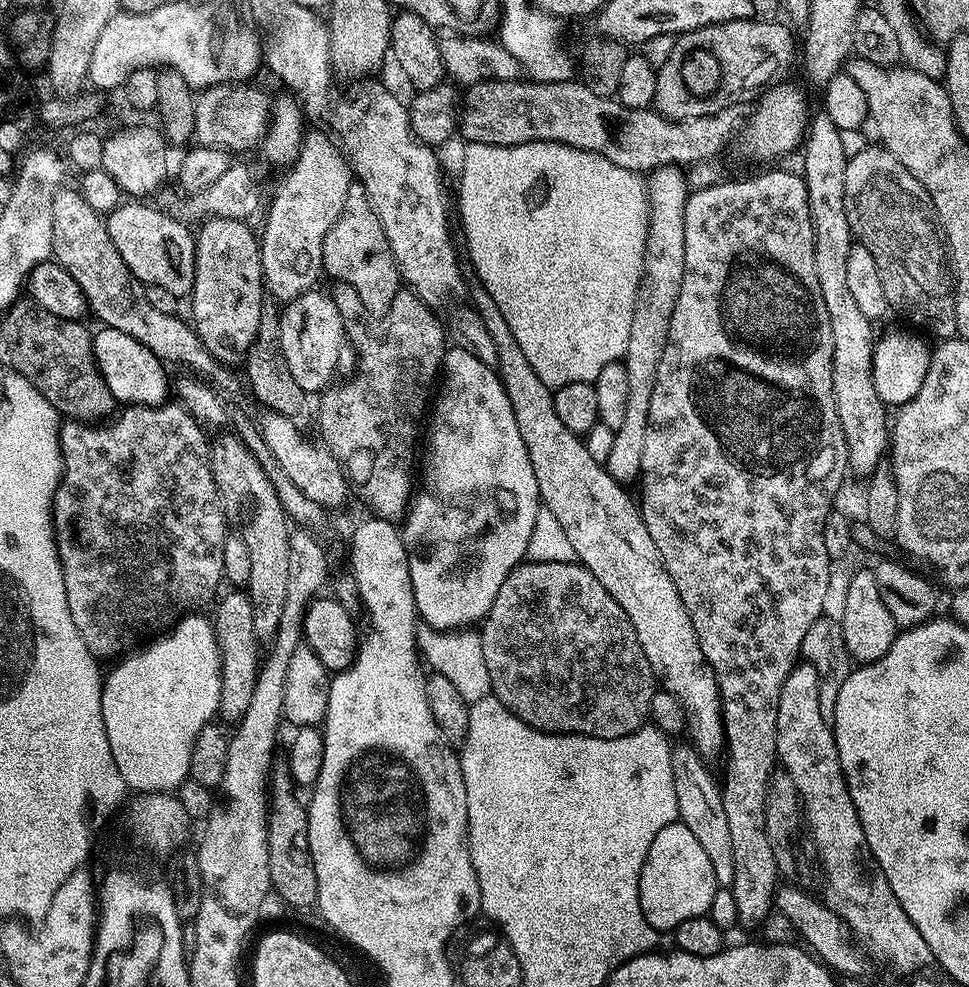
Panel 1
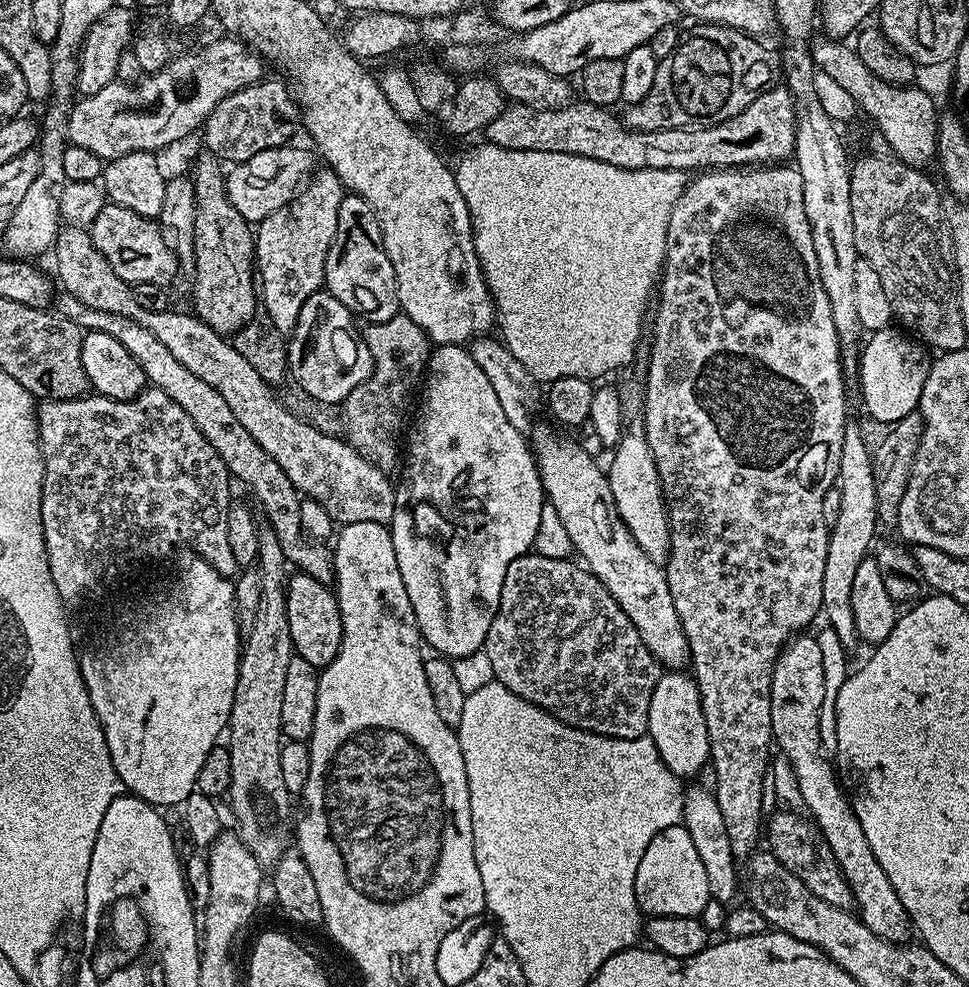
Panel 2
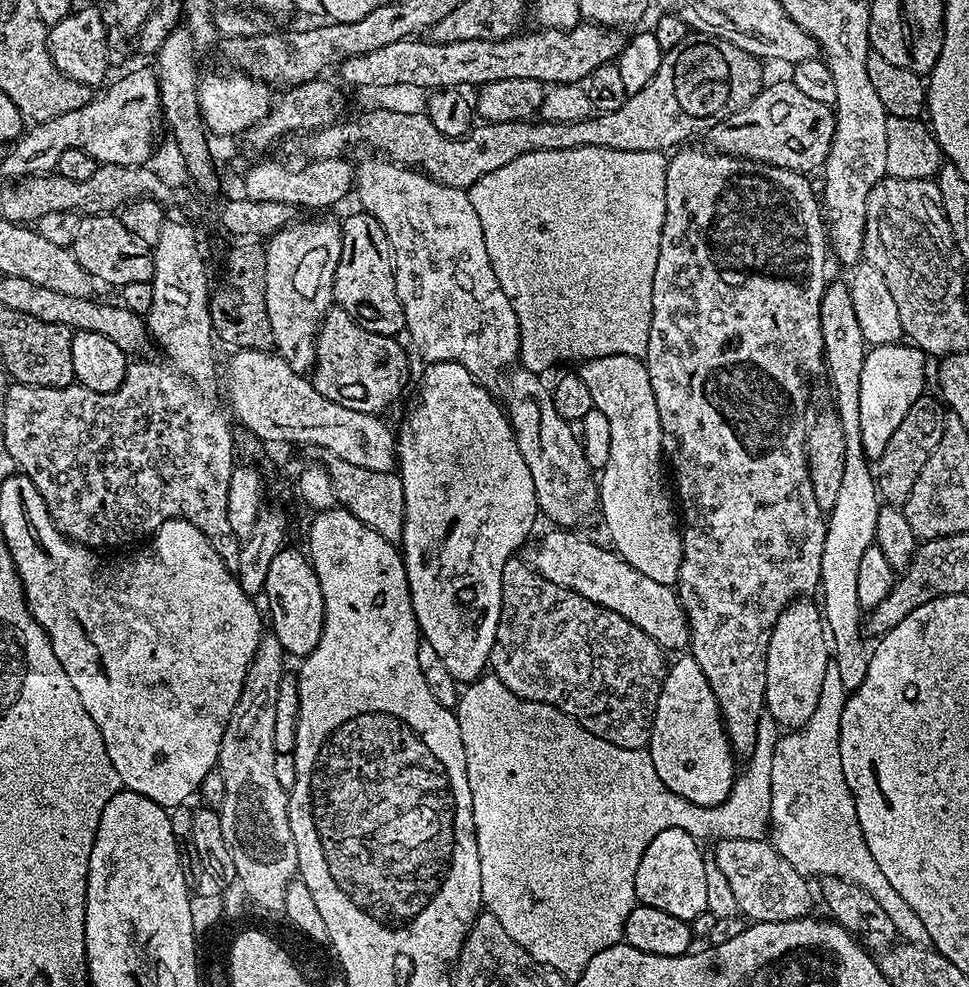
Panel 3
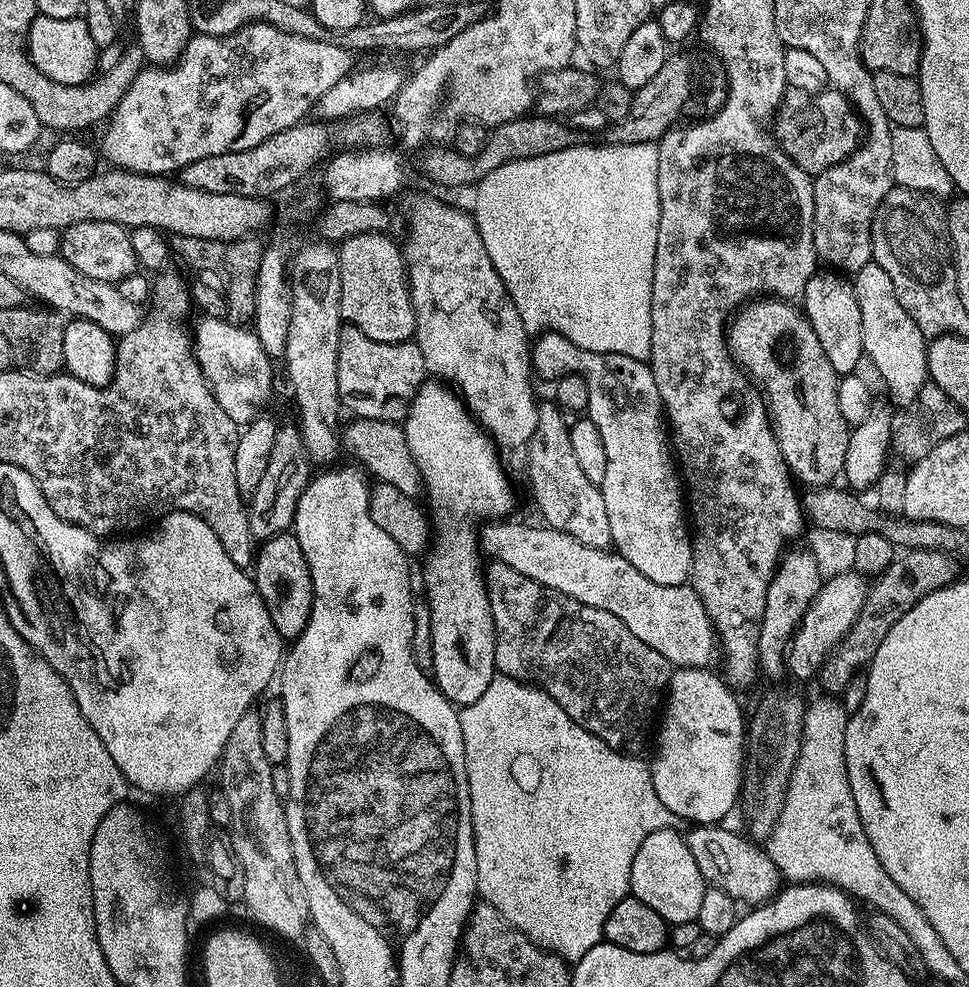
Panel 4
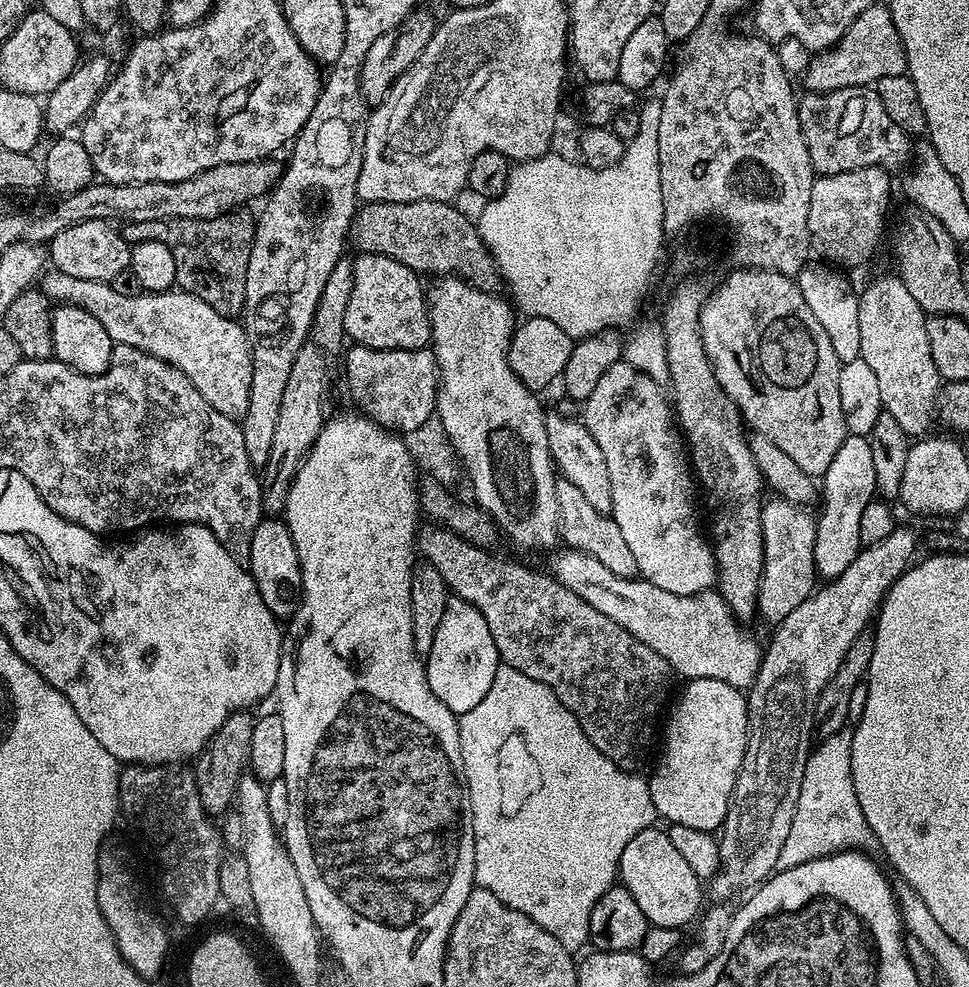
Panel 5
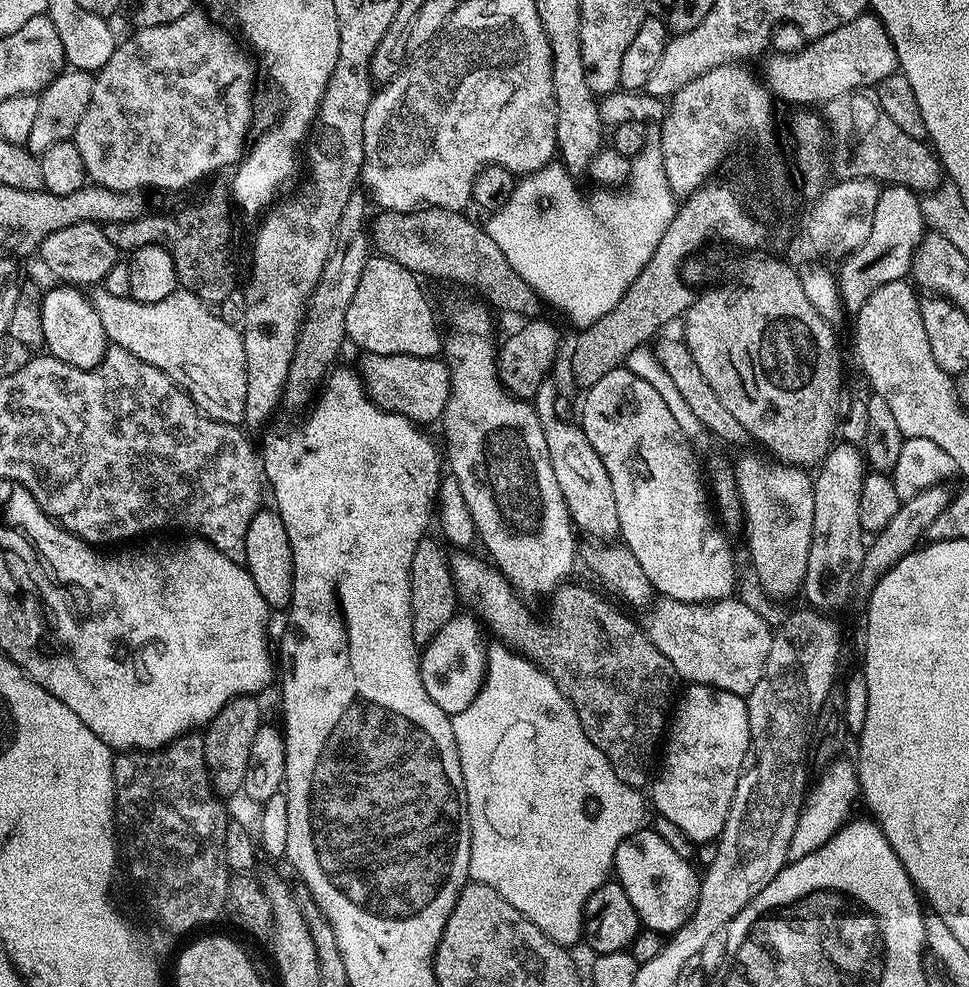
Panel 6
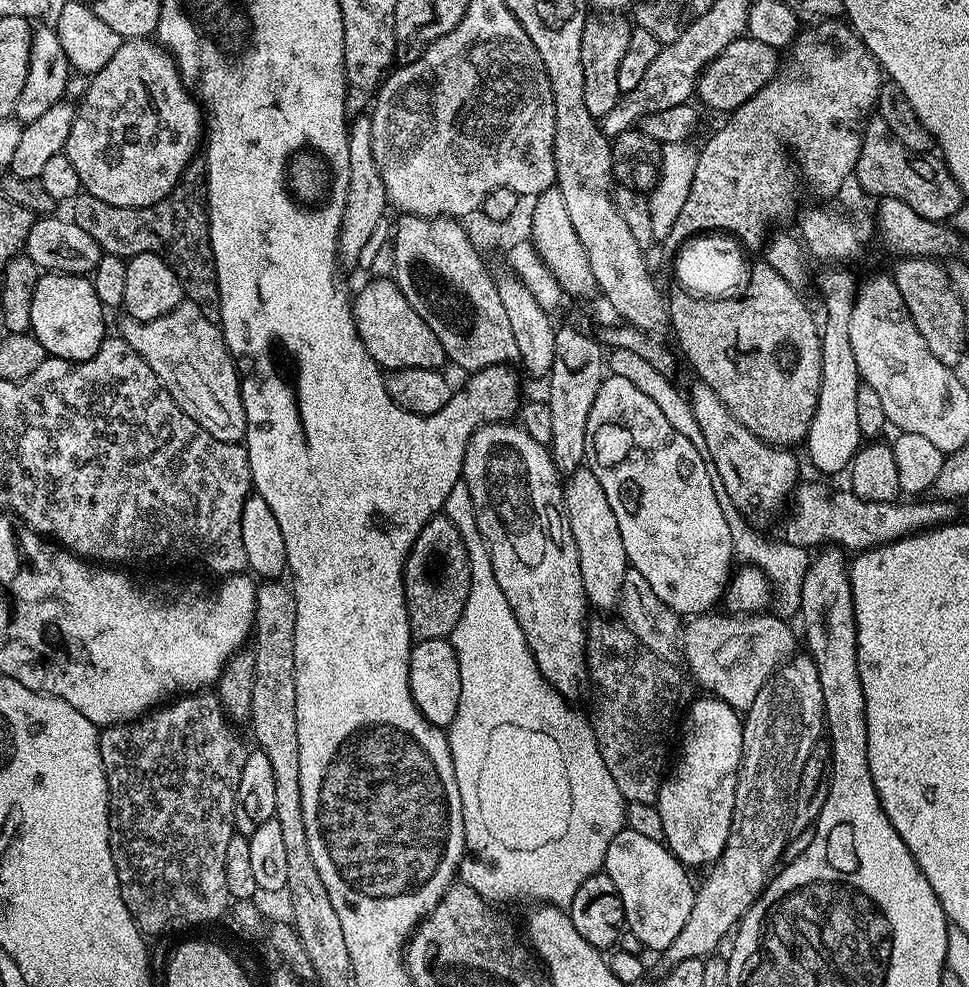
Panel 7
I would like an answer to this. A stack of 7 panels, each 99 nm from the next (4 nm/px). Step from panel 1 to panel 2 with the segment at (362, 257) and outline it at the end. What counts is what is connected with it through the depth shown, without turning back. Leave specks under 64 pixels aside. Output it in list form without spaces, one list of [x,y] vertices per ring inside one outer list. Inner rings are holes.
[[[345,195],[343,202],[341,202],[338,206],[338,230],[334,234],[334,242],[330,246],[330,250],[326,254],[326,266],[324,267],[324,288],[334,298],[338,298],[338,302],[342,302],[347,308],[352,309],[353,313],[355,313],[357,317],[365,316],[363,319],[370,324],[390,322],[390,318],[394,318],[400,312],[400,299],[398,298],[398,290],[396,289],[396,275],[394,274],[394,266],[390,266],[390,258],[384,249],[384,235],[380,229],[380,223],[376,217],[375,210],[373,210],[370,206],[370,202],[366,202],[358,195]]]

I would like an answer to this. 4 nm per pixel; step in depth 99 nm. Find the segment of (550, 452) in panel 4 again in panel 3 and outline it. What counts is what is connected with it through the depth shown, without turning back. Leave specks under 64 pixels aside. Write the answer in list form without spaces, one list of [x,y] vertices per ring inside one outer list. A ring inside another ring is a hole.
[[[516,366],[504,378],[502,404],[512,424],[512,432],[516,435],[518,450],[522,450],[526,466],[530,466],[537,509],[542,513],[543,519],[545,516],[546,519],[553,520],[557,529],[579,529],[579,524],[598,508],[598,480],[586,462],[580,436],[572,433],[573,425],[564,420],[558,410],[554,410],[552,389],[540,381],[543,379],[537,373]]]

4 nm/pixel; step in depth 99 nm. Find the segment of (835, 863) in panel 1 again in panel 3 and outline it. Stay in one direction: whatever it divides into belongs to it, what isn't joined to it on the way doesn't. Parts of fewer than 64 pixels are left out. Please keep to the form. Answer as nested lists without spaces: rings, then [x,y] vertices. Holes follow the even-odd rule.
[[[801,598],[787,604],[772,627],[766,650],[764,706],[781,729],[795,730],[810,722],[810,714],[818,706],[818,694],[822,694],[822,678],[826,678],[829,662],[830,640],[817,601]]]

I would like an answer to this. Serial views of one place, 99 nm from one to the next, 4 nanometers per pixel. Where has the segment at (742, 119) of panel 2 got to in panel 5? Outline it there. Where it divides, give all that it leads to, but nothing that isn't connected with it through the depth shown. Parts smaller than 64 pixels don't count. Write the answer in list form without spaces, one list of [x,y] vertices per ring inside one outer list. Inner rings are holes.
[[[875,87],[839,88],[833,92],[805,91],[803,95],[798,100],[800,125],[816,176],[833,176],[863,168],[895,170],[899,164],[909,163],[914,152],[913,141],[891,120],[890,114],[886,114],[882,98],[878,98]]]

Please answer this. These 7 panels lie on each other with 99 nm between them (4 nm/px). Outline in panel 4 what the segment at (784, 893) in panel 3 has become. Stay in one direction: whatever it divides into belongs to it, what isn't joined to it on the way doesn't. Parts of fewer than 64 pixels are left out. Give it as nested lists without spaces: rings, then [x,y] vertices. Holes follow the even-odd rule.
[[[693,825],[687,829],[686,839],[690,846],[690,854],[694,854],[694,862],[698,862],[698,870],[702,870],[705,881],[713,888],[720,888],[730,894],[733,900],[743,902],[748,906],[767,904],[782,887],[782,877],[778,866],[768,857],[767,851],[748,839],[740,832],[732,832],[723,825]]]

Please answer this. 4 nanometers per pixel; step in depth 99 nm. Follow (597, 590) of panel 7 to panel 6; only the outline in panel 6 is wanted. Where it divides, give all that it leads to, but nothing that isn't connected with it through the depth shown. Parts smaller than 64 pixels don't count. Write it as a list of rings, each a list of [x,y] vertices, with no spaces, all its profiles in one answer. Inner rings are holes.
[[[545,378],[538,386],[540,394],[540,410],[537,412],[542,426],[542,434],[546,434],[546,450],[550,450],[550,466],[554,466],[554,478],[558,478],[558,490],[562,490],[562,498],[568,507],[577,533],[593,536],[596,542],[612,542],[620,535],[618,522],[618,505],[614,503],[614,486],[610,486],[610,474],[606,474],[606,466],[602,466],[602,458],[598,458],[598,450],[590,446],[581,425],[567,424],[556,413],[556,388],[551,379]]]

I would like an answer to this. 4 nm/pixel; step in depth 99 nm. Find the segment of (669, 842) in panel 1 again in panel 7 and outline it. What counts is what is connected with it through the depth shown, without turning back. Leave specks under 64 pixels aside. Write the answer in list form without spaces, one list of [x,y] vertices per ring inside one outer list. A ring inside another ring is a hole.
[[[625,826],[610,842],[602,872],[618,886],[626,928],[634,932],[644,950],[653,948],[656,954],[663,953],[678,938],[686,918],[690,918],[690,910],[694,910],[697,885],[688,877],[689,869],[664,842],[646,838]]]

